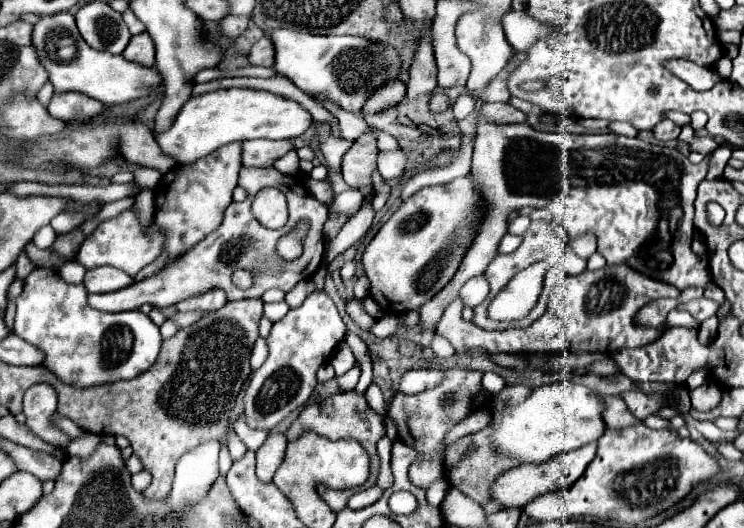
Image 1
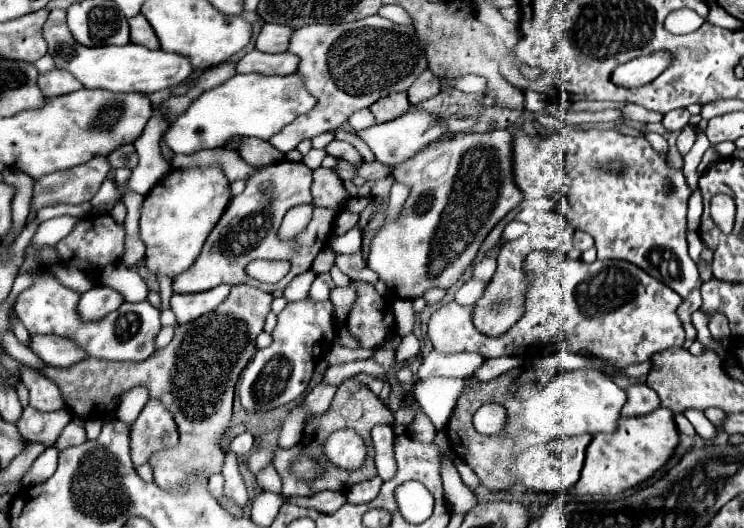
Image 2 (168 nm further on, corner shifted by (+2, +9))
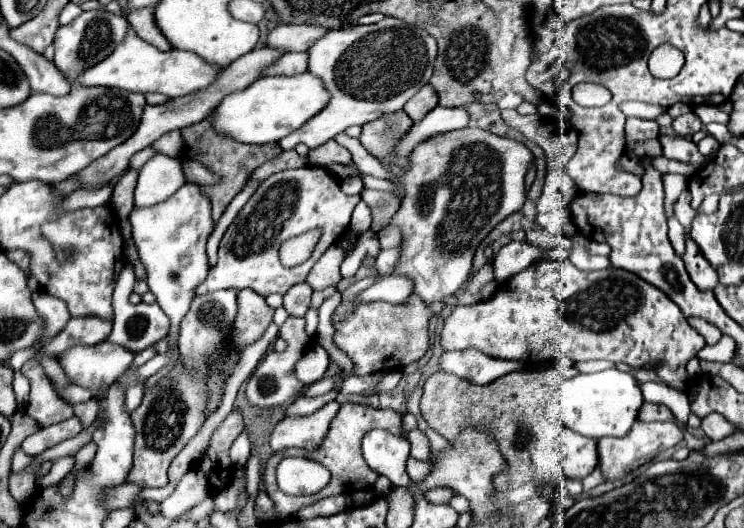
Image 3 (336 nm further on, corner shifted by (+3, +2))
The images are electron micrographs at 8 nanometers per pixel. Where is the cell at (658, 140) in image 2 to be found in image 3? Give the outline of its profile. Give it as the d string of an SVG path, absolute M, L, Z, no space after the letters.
M663 174L665 186L665 212L667 219L673 215L673 205L678 200L679 194L687 188L687 178L681 174Z

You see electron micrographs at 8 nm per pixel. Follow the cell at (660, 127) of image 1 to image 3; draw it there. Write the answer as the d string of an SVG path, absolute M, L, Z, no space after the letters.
M693 112L683 114L683 116L679 116L679 118L673 120L673 130L675 130L677 136L691 136L693 132L701 130L701 126L703 126L703 122Z

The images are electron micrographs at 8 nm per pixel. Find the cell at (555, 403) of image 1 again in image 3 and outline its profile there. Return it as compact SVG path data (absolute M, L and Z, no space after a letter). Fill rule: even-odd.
M603 370L597 374L579 374L575 378L569 378L553 392L549 400L555 420L559 412L559 420L563 422L563 426L589 438L627 434L631 424L637 420L637 412L643 404L637 380L631 374L619 370ZM557 400L559 400L559 410L557 410Z

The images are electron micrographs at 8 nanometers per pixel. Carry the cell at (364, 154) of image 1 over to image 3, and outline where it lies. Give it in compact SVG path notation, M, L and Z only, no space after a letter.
M329 140L323 146L309 152L309 162L315 166L321 166L321 168L327 168L331 164L349 164L351 154L349 154L349 150L339 146L335 140Z

